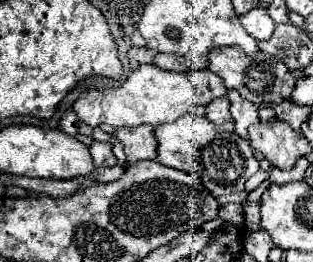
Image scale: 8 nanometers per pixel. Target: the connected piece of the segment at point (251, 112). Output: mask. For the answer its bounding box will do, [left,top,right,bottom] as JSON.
[226,90,258,138]

